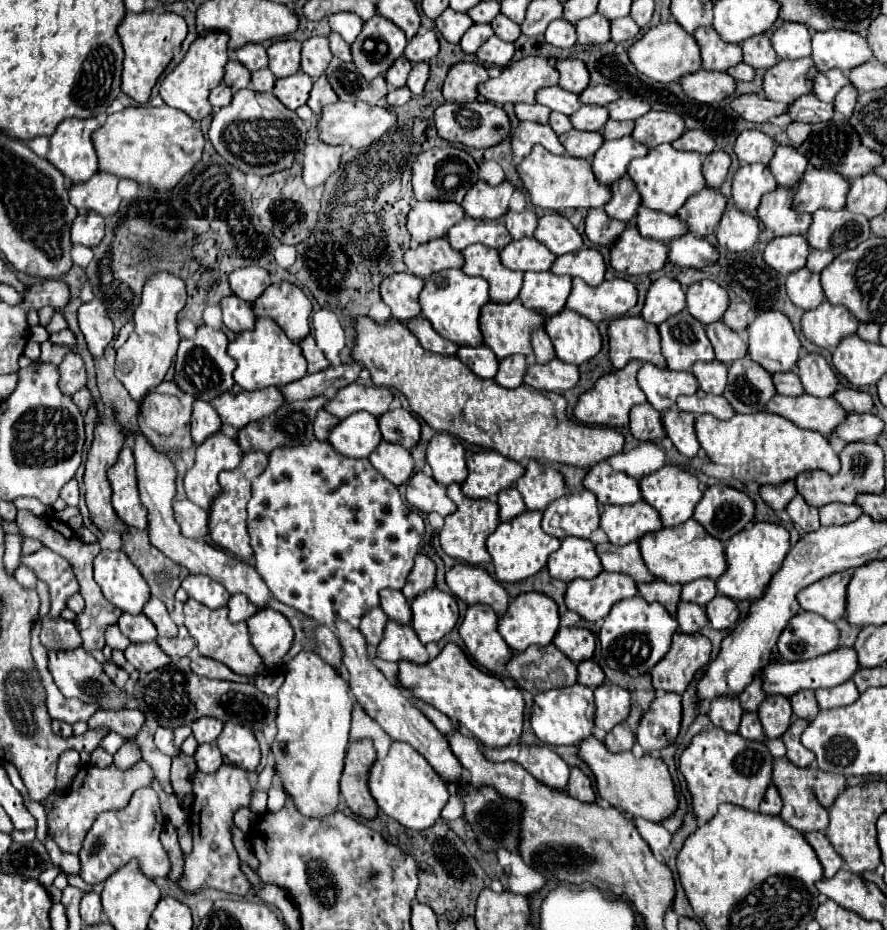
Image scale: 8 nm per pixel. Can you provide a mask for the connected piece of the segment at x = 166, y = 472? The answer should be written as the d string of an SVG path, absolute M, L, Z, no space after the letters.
M137 434L137 438L135 438L133 452L135 452L135 462L137 462L141 502L149 510L151 544L157 546L163 554L167 554L173 562L185 566L191 574L205 574L211 580L223 584L231 594L245 594L249 598L249 602L253 602L257 608L265 608L269 604L269 600L273 598L273 594L269 592L269 588L265 586L261 576L257 576L257 572L251 564L231 556L229 552L225 552L217 546L207 544L205 540L191 540L179 532L179 524L175 522L173 508L171 508L173 496L175 496L175 468L173 468L169 456L161 456L159 452L153 452L153 448L149 448L149 442L141 434Z

